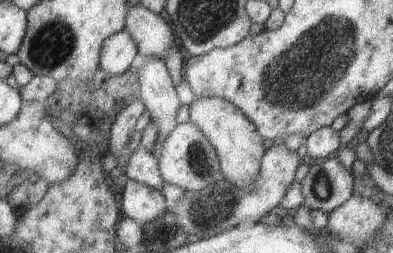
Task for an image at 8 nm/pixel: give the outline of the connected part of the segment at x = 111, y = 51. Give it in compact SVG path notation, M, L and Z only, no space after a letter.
M124 30L116 32L102 42L99 68L107 76L119 76L130 68L136 54L134 42L131 42L129 35Z

